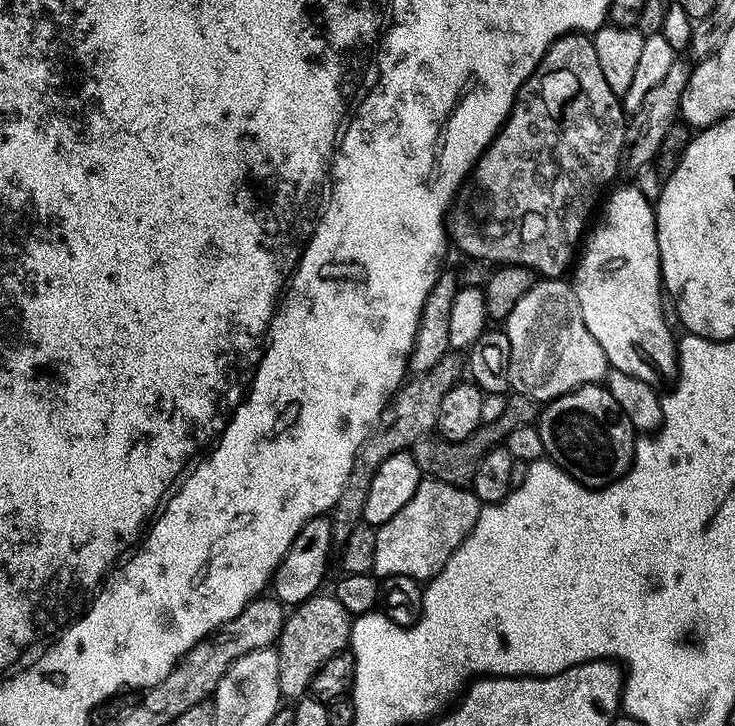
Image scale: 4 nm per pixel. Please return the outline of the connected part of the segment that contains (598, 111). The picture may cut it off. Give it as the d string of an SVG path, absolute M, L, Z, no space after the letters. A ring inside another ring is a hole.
M569 34L567 36L559 36L546 50L542 62L536 68L536 72L530 74L529 80L531 80L532 84L526 81L525 83L528 88L522 85L520 93L516 96L520 99L520 108L512 108L508 111L508 119L505 120L504 127L497 132L496 137L488 144L488 149L476 160L476 167L473 168L470 173L470 183L465 182L460 186L459 192L472 192L470 198L474 198L474 195L476 195L478 198L486 198L486 202L490 200L490 208L492 208L490 212L492 212L494 218L492 218L492 222L486 224L486 234L484 234L484 226L482 226L482 224L480 224L480 228L474 228L474 226L478 226L478 224L468 220L468 214L466 214L466 210L464 210L464 208L468 208L468 206L460 206L458 210L455 210L456 214L454 214L454 218L446 218L446 232L450 237L451 243L452 240L456 243L457 250L465 252L472 260L489 260L492 266L530 268L541 277L560 278L565 275L564 271L567 270L568 263L570 263L570 268L574 257L577 255L578 249L581 247L582 237L589 227L588 219L591 218L592 211L596 208L596 203L598 203L598 208L602 197L605 195L604 187L615 178L616 171L619 170L620 164L622 168L626 113L621 97L616 96L614 90L610 90L610 86L606 86L606 77L602 74L600 63L598 63L598 54L594 50L591 39L589 39L587 35Z

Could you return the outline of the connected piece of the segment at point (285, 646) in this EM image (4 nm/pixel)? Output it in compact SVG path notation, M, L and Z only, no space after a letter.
M324 595L311 596L285 617L276 643L279 654L279 690L281 697L285 699L302 698L311 689L313 676L320 669L322 662L326 662L334 653L343 651L351 641L352 618L334 596Z

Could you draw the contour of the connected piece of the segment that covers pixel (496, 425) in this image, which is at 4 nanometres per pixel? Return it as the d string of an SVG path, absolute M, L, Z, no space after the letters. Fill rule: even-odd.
M512 392L507 395L506 409L497 421L481 424L474 435L464 440L446 440L440 436L424 437L413 445L412 453L421 473L429 479L446 482L448 485L467 487L476 473L476 465L494 447L499 447L520 425L533 425L539 419L539 403L528 395Z

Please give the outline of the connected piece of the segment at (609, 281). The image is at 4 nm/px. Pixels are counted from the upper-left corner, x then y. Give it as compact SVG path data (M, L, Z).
M634 186L620 188L610 196L607 197L608 205L607 200L603 205L604 221L596 229L591 229L592 237L590 232L575 265L576 301L582 310L582 322L586 330L590 330L590 334L594 334L594 342L602 346L609 365L615 371L634 374L634 378L642 378L642 382L656 386L659 385L660 376L677 375L678 340L677 337L672 337L672 328L664 317L665 297L662 295L660 279L660 251L656 237L654 204L644 197L642 190Z

